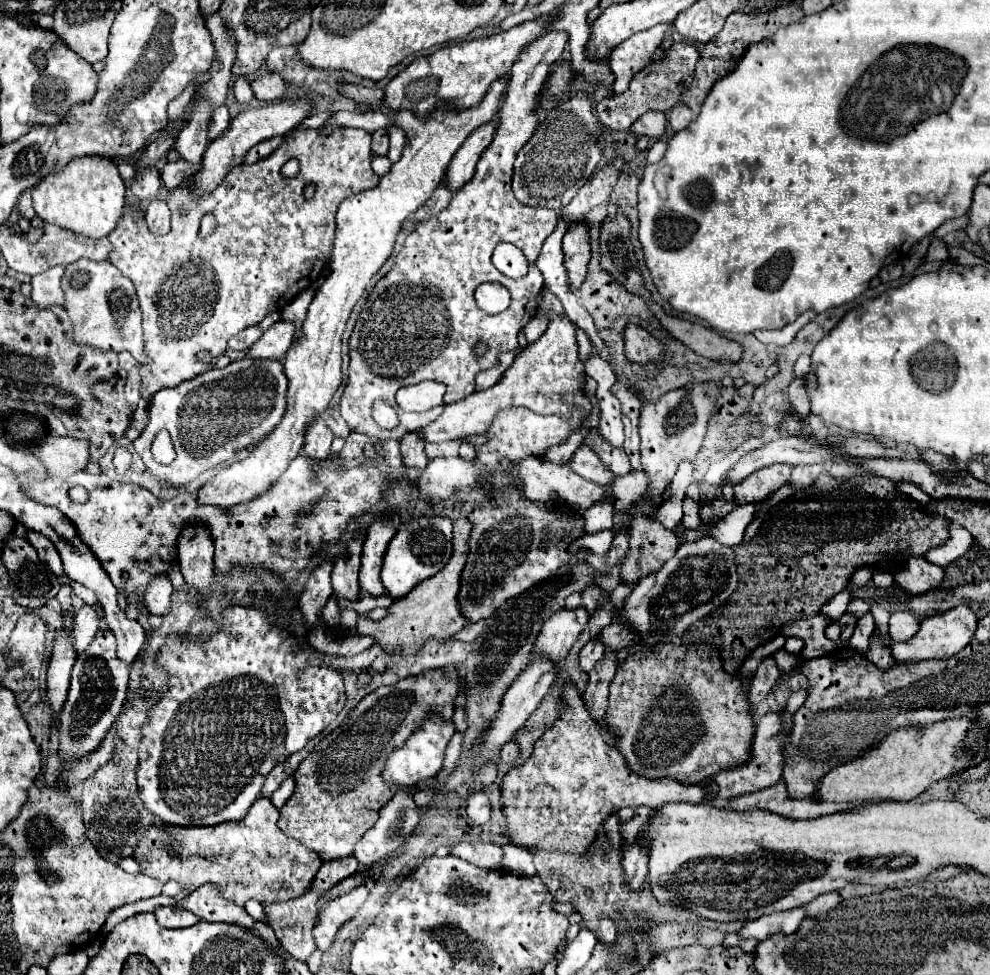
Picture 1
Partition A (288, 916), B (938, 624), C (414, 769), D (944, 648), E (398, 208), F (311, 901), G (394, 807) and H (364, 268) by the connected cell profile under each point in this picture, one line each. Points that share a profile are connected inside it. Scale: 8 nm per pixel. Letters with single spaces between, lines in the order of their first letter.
A F
B D
C
E H
G

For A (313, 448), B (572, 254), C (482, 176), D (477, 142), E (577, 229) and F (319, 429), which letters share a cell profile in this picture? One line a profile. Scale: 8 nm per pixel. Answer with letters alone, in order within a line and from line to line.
A F
B E
C
D

